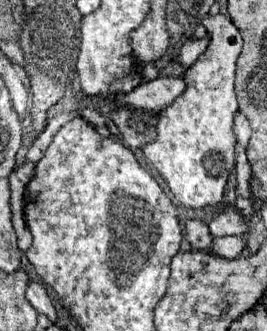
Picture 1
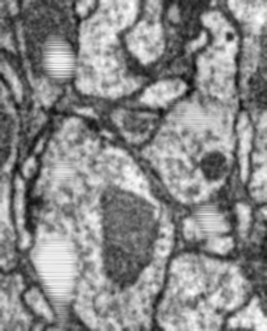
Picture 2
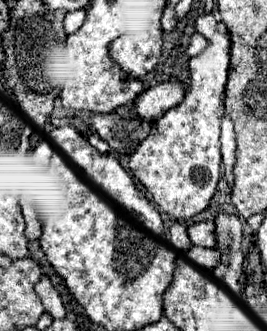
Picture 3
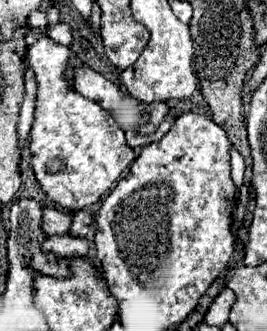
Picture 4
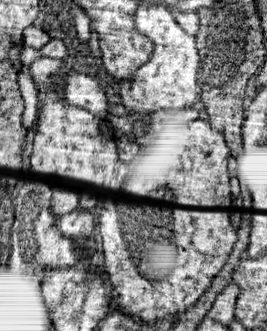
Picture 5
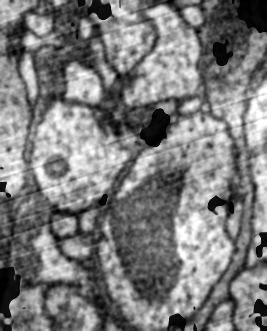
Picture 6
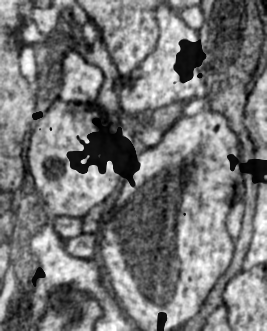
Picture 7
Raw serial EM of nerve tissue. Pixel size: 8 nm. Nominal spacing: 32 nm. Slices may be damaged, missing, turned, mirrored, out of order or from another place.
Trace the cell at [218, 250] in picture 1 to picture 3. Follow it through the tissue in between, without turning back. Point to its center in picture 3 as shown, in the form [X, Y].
[206, 259]

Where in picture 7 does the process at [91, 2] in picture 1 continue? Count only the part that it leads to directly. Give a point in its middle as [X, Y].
[193, 16]

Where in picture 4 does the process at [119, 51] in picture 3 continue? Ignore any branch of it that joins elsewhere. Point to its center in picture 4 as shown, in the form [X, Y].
[123, 39]

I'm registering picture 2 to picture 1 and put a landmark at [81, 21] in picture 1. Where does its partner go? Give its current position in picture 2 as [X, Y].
[79, 22]

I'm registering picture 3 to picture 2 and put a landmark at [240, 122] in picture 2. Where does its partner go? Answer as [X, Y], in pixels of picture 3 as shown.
[226, 134]

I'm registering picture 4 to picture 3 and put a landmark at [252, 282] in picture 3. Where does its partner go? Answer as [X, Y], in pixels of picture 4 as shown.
[0, 267]

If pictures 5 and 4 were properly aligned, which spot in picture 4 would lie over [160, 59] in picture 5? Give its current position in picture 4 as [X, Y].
[159, 47]

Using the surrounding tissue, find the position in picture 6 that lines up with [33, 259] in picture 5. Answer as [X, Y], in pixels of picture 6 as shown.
[31, 271]

